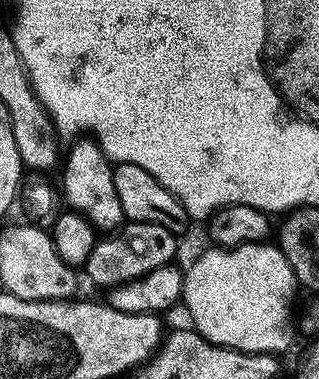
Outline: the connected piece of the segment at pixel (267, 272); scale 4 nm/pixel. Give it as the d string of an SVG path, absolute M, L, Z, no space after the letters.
M272 244L261 245L242 245L235 249L212 248L209 254L204 254L192 267L187 267L184 276L184 296L182 299L183 305L188 305L188 314L192 317L191 325L196 333L202 335L207 342L214 343L215 346L225 346L227 350L240 350L243 354L274 354L284 356L284 353L292 346L292 341L298 337L298 326L294 321L292 323L292 305L296 302L296 290L298 291L298 283L294 272L290 268L290 264L286 260L284 251L279 245Z

